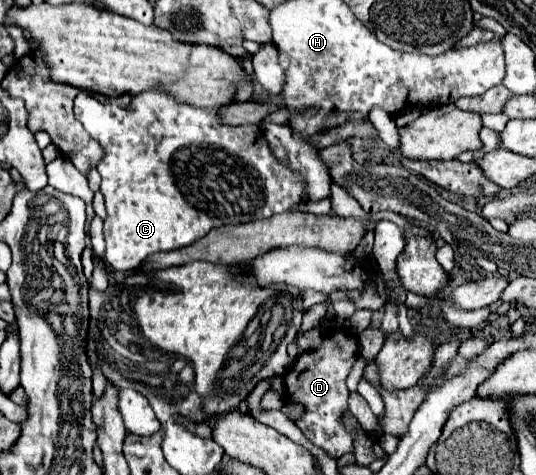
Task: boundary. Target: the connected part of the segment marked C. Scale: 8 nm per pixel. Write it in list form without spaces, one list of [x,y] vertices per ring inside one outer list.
[[[160,88],[142,92],[132,98],[128,108],[120,108],[98,102],[92,94],[82,90],[74,100],[74,114],[82,122],[84,130],[106,150],[104,160],[98,164],[98,172],[102,176],[100,192],[104,194],[108,212],[104,220],[104,260],[112,270],[138,270],[154,252],[190,246],[212,228],[226,226],[230,222],[244,224],[264,220],[274,214],[288,212],[292,206],[306,200],[302,176],[276,162],[264,142],[262,130],[258,126],[226,126],[218,118],[218,108],[180,104]]]

